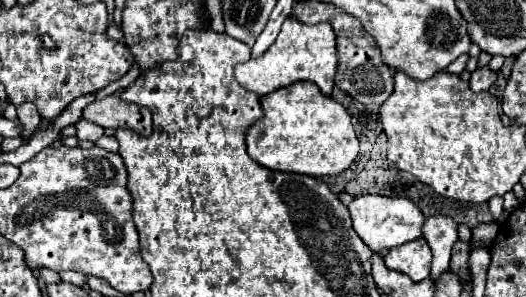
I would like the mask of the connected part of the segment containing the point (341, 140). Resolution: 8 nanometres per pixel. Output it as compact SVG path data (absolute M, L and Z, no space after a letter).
M295 82L261 98L263 118L247 134L249 156L269 170L309 174L313 178L345 172L359 154L347 110L311 82Z

